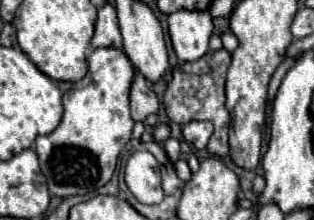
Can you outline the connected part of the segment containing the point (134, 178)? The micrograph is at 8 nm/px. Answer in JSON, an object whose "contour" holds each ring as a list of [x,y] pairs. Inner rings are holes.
{"contour":[[[137,151],[130,155],[126,163],[126,185],[130,193],[140,203],[160,203],[162,193],[162,180],[159,163],[156,157],[148,151]]]}

